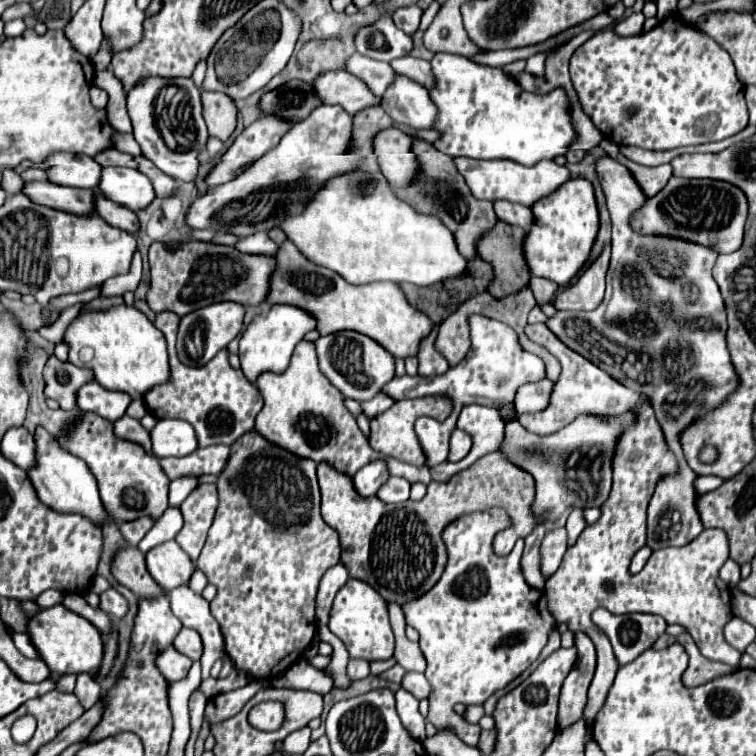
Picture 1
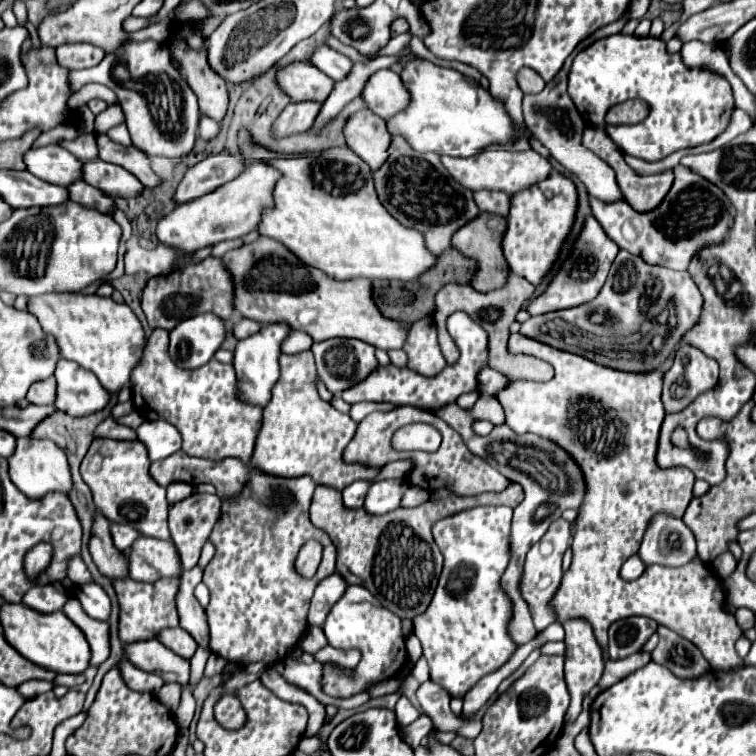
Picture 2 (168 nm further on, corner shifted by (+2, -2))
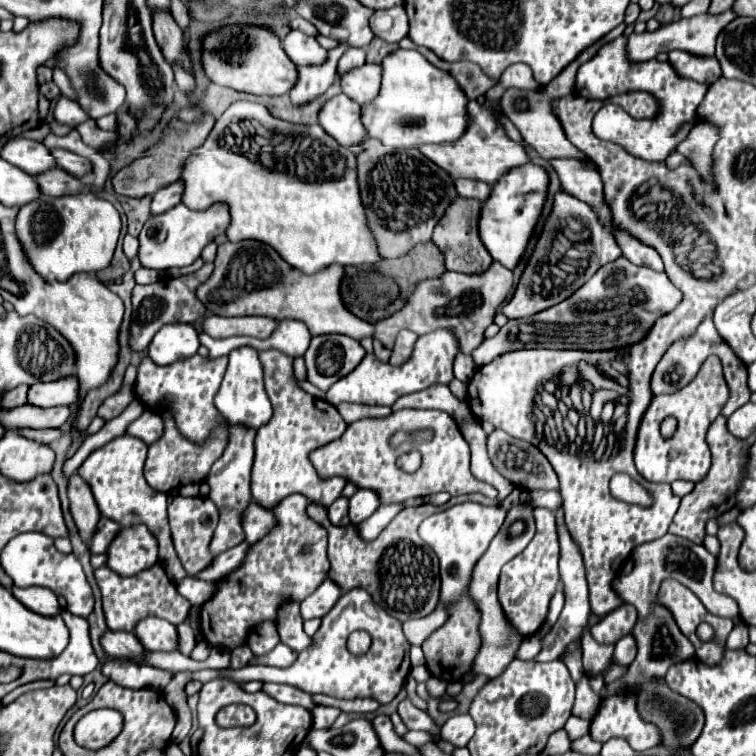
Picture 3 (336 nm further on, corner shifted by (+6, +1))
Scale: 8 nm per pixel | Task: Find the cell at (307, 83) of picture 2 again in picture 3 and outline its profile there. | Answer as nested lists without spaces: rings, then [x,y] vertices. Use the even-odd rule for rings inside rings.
[[[227,24],[203,36],[201,66],[205,76],[219,86],[255,96],[287,94],[295,84],[295,64],[281,48],[279,36],[269,26]]]

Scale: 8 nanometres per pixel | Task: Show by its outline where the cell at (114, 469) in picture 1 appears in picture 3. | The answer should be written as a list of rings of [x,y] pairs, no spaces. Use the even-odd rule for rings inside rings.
[[[127,434],[113,438],[109,444],[103,448],[95,450],[77,470],[91,486],[95,502],[99,506],[101,516],[117,522],[119,526],[135,526],[135,524],[147,524],[151,534],[159,540],[159,564],[165,568],[167,576],[171,576],[173,582],[179,582],[187,576],[183,570],[173,542],[171,542],[171,532],[169,532],[169,522],[167,522],[167,494],[155,492],[145,476],[143,476],[143,466],[147,458],[147,444],[139,438],[131,438]]]

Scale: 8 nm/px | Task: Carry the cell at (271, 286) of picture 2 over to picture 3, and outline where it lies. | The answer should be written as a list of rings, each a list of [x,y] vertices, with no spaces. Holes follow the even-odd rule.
[[[257,240],[225,242],[217,248],[215,270],[205,284],[197,288],[197,298],[207,312],[217,316],[269,316],[277,320],[293,318],[307,324],[313,336],[317,334],[347,334],[355,340],[373,332],[371,324],[363,324],[357,316],[351,316],[339,300],[339,276],[343,266],[331,264],[311,276],[293,270],[271,246]]]

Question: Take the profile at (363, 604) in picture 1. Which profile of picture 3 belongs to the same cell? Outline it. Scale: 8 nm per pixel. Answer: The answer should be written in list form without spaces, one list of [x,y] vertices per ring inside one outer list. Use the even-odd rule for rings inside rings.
[[[357,588],[351,592],[345,592],[339,602],[331,608],[331,612],[323,618],[319,630],[311,638],[311,648],[299,652],[297,660],[289,668],[269,668],[269,666],[243,666],[239,670],[199,670],[199,672],[179,672],[173,676],[173,680],[167,684],[165,698],[167,704],[175,712],[176,725],[172,733],[172,741],[181,742],[191,731],[191,710],[187,706],[187,694],[185,686],[191,680],[209,682],[217,676],[225,676],[233,682],[247,682],[247,680],[261,680],[261,682],[281,682],[295,686],[309,694],[327,694],[335,698],[373,698],[379,704],[389,704],[399,690],[405,686],[405,680],[409,676],[409,642],[401,630],[401,622],[383,612],[379,606],[375,606],[377,616],[369,616],[363,606],[371,602],[371,596]],[[355,630],[365,630],[371,634],[373,644],[371,648],[361,654],[353,656],[347,650],[347,636]]]

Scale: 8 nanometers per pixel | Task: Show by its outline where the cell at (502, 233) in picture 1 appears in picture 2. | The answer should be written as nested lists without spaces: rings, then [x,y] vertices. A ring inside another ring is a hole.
[[[479,213],[479,219],[475,219],[473,223],[467,223],[467,227],[459,229],[455,233],[455,239],[453,239],[453,247],[459,249],[465,257],[471,257],[479,263],[479,271],[475,275],[475,279],[471,281],[471,285],[477,289],[477,291],[493,291],[493,289],[499,289],[507,283],[511,271],[505,261],[505,255],[503,255],[503,237],[505,237],[505,231],[507,231],[507,219],[501,217],[501,215],[491,215],[491,213]]]

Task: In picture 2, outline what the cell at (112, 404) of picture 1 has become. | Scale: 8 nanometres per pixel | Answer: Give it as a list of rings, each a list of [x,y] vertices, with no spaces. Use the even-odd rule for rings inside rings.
[[[59,359],[57,363],[57,403],[59,411],[65,411],[73,417],[83,417],[105,409],[111,401],[111,393],[101,387],[101,383],[91,375],[91,371],[83,371],[77,363],[67,359]]]

